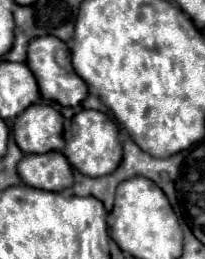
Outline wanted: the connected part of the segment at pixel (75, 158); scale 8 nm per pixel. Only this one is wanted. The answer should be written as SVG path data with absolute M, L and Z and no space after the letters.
M81 109L71 119L71 137L67 139L63 153L69 159L69 163L75 169L79 169L83 175L101 177L101 175L113 173L121 161L121 143L119 143L117 125L101 111Z

